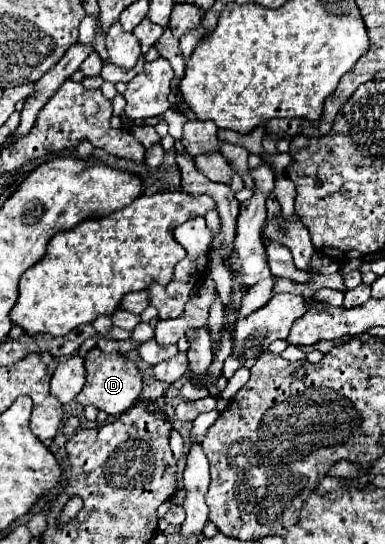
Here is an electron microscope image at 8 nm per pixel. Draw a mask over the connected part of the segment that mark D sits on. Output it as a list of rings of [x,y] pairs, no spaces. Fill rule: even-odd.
[[[91,348],[85,356],[85,368],[87,368],[87,382],[85,382],[83,390],[77,394],[77,402],[81,406],[93,404],[107,414],[119,416],[135,404],[135,400],[141,392],[141,374],[135,366],[135,362],[129,362],[121,354],[105,354],[99,348]]]

